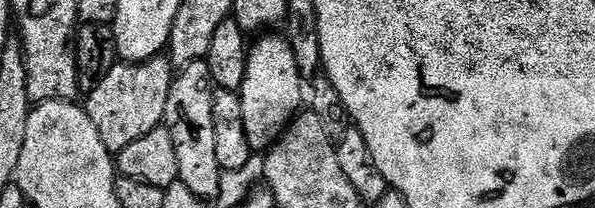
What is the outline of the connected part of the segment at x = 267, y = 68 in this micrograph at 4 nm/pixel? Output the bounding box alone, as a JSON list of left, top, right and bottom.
[237,32,305,152]

